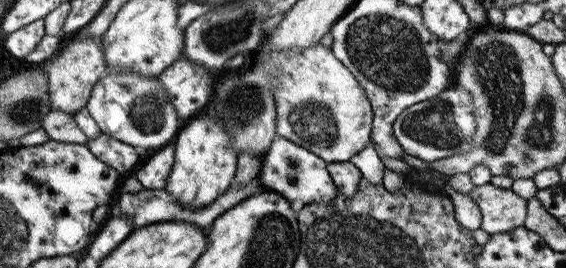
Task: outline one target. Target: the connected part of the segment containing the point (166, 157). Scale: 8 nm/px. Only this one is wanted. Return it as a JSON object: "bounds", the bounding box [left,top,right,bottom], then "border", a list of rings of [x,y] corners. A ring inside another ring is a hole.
{"bounds":[134,144,175,189],"border":[[[175,144],[166,145],[135,169],[134,175],[146,189],[165,189],[175,158]]]}

